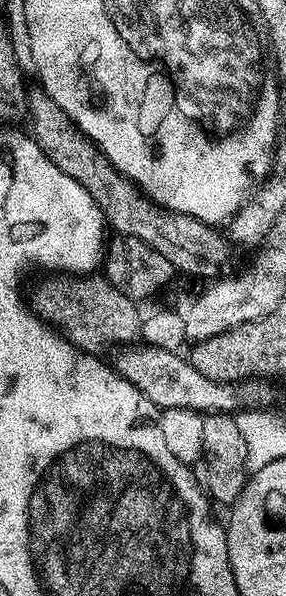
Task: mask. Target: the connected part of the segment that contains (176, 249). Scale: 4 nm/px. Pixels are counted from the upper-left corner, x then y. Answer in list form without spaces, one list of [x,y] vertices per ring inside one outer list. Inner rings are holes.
[[[44,89],[36,90],[30,90],[27,95],[27,120],[33,126],[31,138],[56,167],[63,169],[67,177],[75,177],[75,181],[79,181],[79,185],[91,193],[95,205],[99,205],[101,214],[105,216],[106,224],[118,235],[147,241],[151,249],[163,253],[163,257],[171,261],[174,272],[202,275],[205,281],[216,280],[222,274],[221,266],[229,259],[230,240],[225,240],[217,232],[220,230],[216,226],[190,215],[180,215],[178,211],[168,211],[166,207],[158,207],[136,183],[111,165],[97,144],[73,124],[71,117],[67,117],[67,113],[55,105]]]

